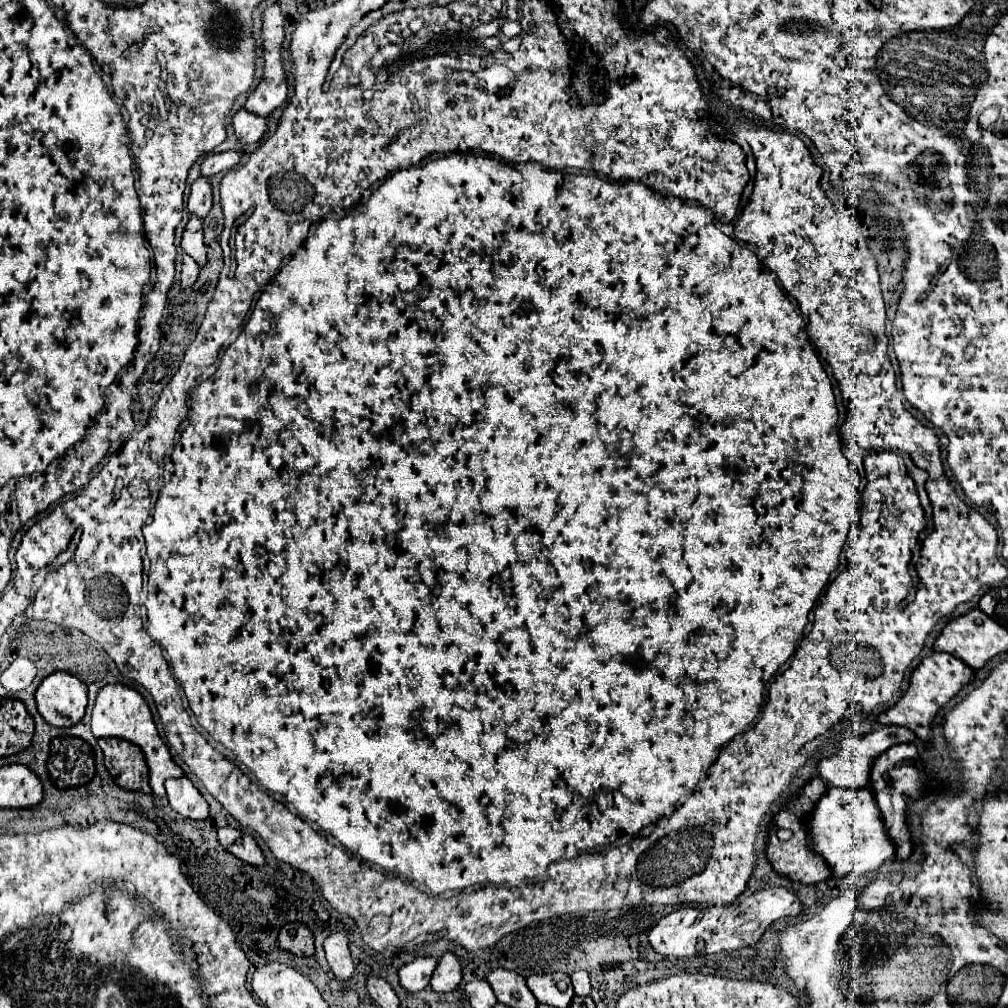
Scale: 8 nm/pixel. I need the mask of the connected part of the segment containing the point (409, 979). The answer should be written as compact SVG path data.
M423 956L415 958L413 962L405 964L399 970L399 982L405 990L409 992L419 992L429 986L433 970L437 968L437 958L435 956Z

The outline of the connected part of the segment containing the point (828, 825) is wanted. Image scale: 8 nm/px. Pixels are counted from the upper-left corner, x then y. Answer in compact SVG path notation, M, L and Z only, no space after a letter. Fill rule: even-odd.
M831 786L829 792L825 792L823 800L817 802L817 810L813 810L813 820L809 820L809 836L811 834L815 836L815 852L825 858L833 876L863 876L867 872L875 872L897 852L893 840L887 834L881 810L877 808L877 800L871 788L849 790Z

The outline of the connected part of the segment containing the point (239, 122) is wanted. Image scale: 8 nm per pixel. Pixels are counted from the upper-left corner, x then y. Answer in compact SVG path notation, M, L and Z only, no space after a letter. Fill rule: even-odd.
M239 110L233 116L233 128L235 128L235 136L239 138L239 142L253 144L253 142L259 142L261 136L265 134L267 118L253 114L249 110Z

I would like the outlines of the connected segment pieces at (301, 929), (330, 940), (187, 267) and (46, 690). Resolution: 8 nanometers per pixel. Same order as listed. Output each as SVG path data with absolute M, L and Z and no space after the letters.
M303 922L285 924L279 932L279 944L295 956L313 956L315 952L313 934Z
M333 932L325 940L325 956L335 972L337 980L349 980L353 976L353 958L349 952L349 938L347 932Z
M185 254L183 256L183 270L181 270L181 286L183 288L193 286L199 276L199 270L201 270L201 266L189 254Z
M53 672L39 684L35 700L47 724L73 726L85 714L87 684L69 672Z

